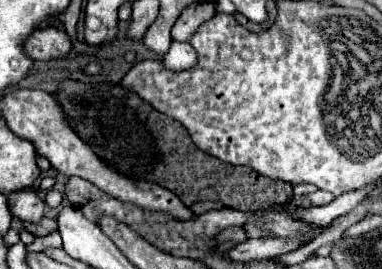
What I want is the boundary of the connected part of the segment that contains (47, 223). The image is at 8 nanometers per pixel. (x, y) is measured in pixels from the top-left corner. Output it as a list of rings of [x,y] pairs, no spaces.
[[[43,218],[41,220],[41,226],[29,226],[29,224],[25,224],[25,228],[33,236],[47,236],[47,234],[51,234],[51,232],[57,230],[57,220],[55,218]]]

